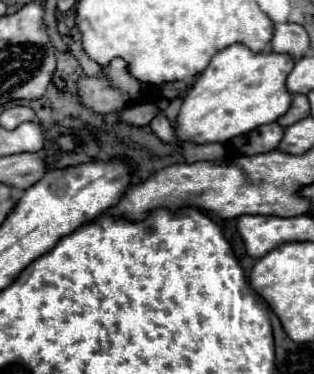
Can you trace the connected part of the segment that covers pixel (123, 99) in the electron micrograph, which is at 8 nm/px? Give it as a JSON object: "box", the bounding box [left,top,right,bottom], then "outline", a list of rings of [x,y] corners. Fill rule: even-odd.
{"box":[78,58,160,114],"outline":[[[114,58],[110,64],[102,66],[102,72],[98,76],[80,76],[78,82],[78,100],[84,108],[92,110],[94,114],[112,114],[112,112],[122,112],[124,108],[132,106],[132,104],[140,104],[140,102],[154,102],[160,100],[160,90],[156,86],[150,86],[146,82],[136,80],[130,70],[128,64],[122,58]]]}

